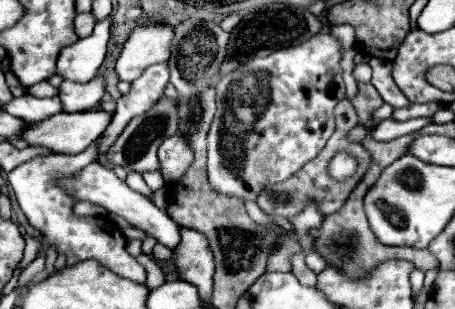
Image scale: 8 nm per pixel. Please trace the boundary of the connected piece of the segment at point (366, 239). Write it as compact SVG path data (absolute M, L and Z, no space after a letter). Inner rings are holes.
M414 133L412 135L404 135L404 137L396 139L396 141L388 141L388 143L378 143L378 141L366 139L364 147L372 155L372 163L370 163L368 173L352 189L352 193L348 195L348 199L344 201L344 205L340 207L340 211L332 213L332 215L326 215L324 221L322 221L322 225L318 229L310 229L308 231L308 235L314 237L314 251L318 251L328 265L338 267L340 271L344 271L352 279L364 279L366 275L372 273L372 269L376 269L380 263L384 263L388 259L406 259L406 261L414 263L414 267L420 269L420 271L424 271L424 273L430 271L430 269L438 269L436 257L428 249L420 251L420 249L414 249L414 247L388 247L388 245L376 243L376 237L372 235L372 231L368 227L368 219L366 219L364 207L362 207L362 199L364 199L366 191L372 187L372 183L376 183L380 171L406 153L406 147L410 145L412 137L414 137Z

